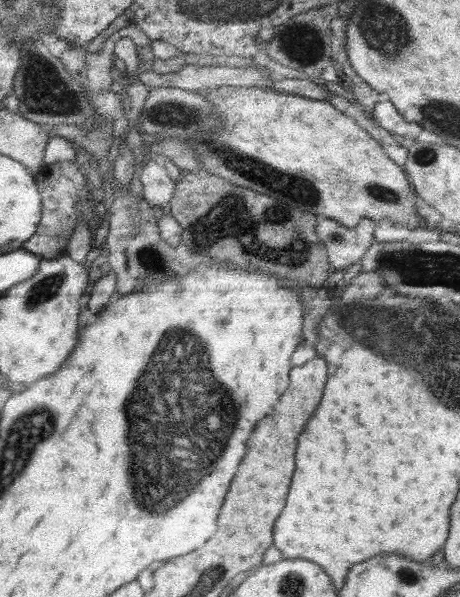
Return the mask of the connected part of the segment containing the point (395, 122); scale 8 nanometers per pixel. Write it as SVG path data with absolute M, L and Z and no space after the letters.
M389 99L374 105L372 117L388 132L414 140L423 130L421 125L403 117Z

